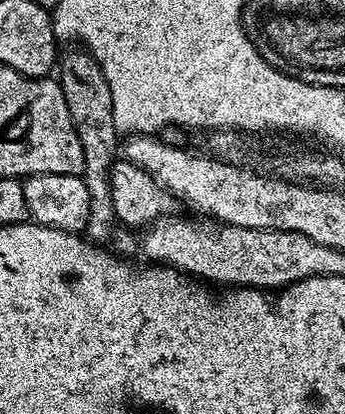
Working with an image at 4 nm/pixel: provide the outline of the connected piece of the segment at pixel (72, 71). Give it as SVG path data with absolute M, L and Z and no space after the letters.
M72 48L72 51L61 57L58 81L64 90L73 126L84 151L84 170L81 177L89 194L89 220L84 232L91 243L104 246L108 244L107 241L118 224L110 186L110 173L118 158L116 152L118 150L119 153L120 150L120 133L115 126L115 112L112 110L112 92L108 87L108 80L104 78L102 67L93 55L82 48Z

